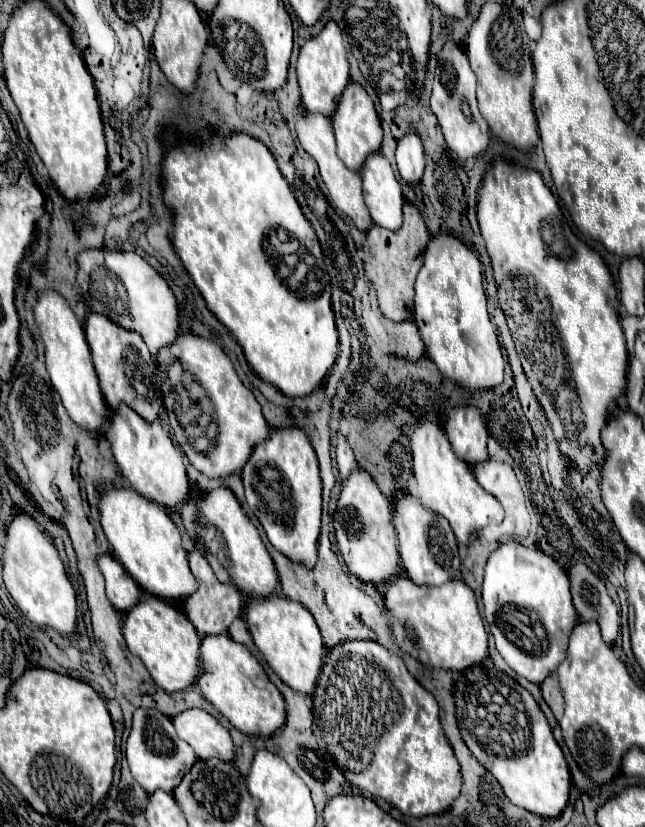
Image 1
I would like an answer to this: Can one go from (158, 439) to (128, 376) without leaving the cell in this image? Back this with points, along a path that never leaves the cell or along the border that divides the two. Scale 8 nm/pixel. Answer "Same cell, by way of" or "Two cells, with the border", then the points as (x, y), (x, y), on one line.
Two cells, with the border (111, 411), (118, 410), (120, 405), (126, 404), (143, 420), (149, 422), (149, 424), (161, 420)

